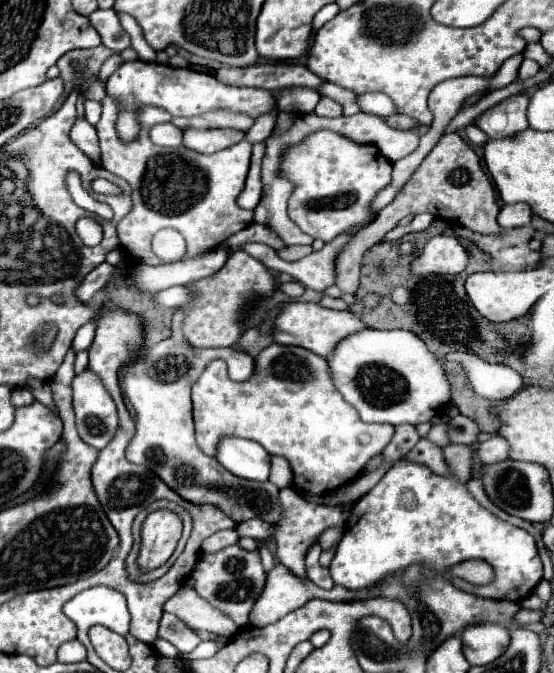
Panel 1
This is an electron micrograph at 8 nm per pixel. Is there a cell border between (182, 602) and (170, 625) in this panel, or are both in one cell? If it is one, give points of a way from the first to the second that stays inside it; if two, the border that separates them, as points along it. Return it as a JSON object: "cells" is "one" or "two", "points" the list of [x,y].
{"cells":"two","points":[[164,612],[176,615],[189,629],[201,634]]}

